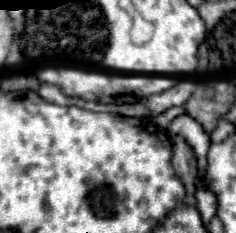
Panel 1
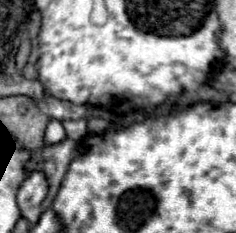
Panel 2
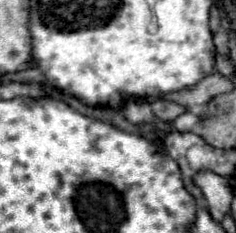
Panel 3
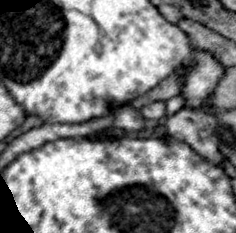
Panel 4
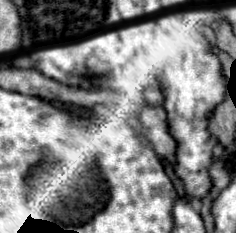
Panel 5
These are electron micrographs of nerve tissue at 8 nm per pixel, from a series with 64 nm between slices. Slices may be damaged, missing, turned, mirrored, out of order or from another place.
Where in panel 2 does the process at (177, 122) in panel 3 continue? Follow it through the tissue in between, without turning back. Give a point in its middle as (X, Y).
(55, 132)

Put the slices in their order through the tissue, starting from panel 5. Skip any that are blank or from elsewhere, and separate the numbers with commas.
5, 4, 3, 2, 1

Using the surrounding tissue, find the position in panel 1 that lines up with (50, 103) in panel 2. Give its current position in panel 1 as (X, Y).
(183, 90)

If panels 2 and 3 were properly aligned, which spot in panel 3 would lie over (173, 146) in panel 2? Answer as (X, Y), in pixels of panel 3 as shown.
(72, 142)

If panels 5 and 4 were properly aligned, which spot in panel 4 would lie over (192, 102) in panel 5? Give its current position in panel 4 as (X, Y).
(203, 89)

